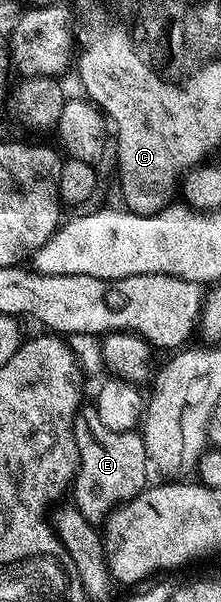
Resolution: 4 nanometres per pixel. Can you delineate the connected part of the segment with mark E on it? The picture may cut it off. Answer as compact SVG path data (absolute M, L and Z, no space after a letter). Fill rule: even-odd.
M83 405L75 417L75 440L79 450L79 471L73 484L73 495L75 491L76 500L91 499L90 506L96 511L111 511L117 501L132 499L134 495L147 490L149 456L147 446L143 444L143 436L138 430L109 429L109 425L101 421L99 410L94 405Z

